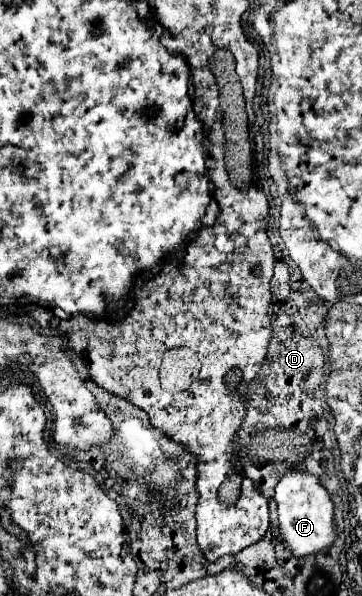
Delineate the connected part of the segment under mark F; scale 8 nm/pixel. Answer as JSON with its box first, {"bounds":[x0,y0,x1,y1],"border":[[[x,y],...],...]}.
{"bounds":[275,469,337,557],"border":[[[291,469],[283,473],[275,487],[275,501],[277,501],[279,529],[281,529],[283,541],[287,543],[287,549],[295,557],[319,553],[335,541],[337,535],[333,529],[333,501],[327,489],[319,483],[319,477],[303,469]]]}

